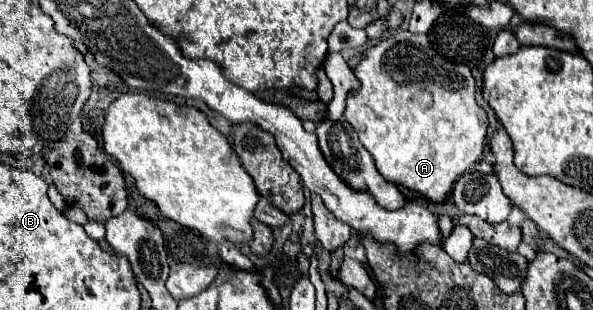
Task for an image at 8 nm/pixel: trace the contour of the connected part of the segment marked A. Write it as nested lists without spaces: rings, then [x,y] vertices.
[[[398,30],[378,46],[368,48],[354,74],[362,86],[348,94],[344,118],[358,132],[362,146],[372,154],[378,172],[392,184],[420,192],[432,202],[444,202],[454,182],[480,160],[486,144],[488,118],[476,102],[476,80],[470,68],[442,58],[432,50],[426,34]]]

